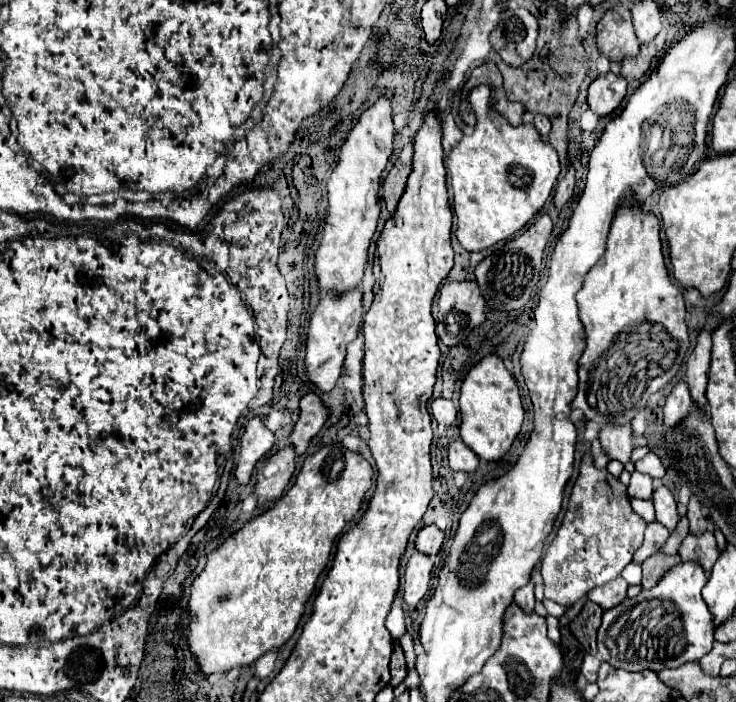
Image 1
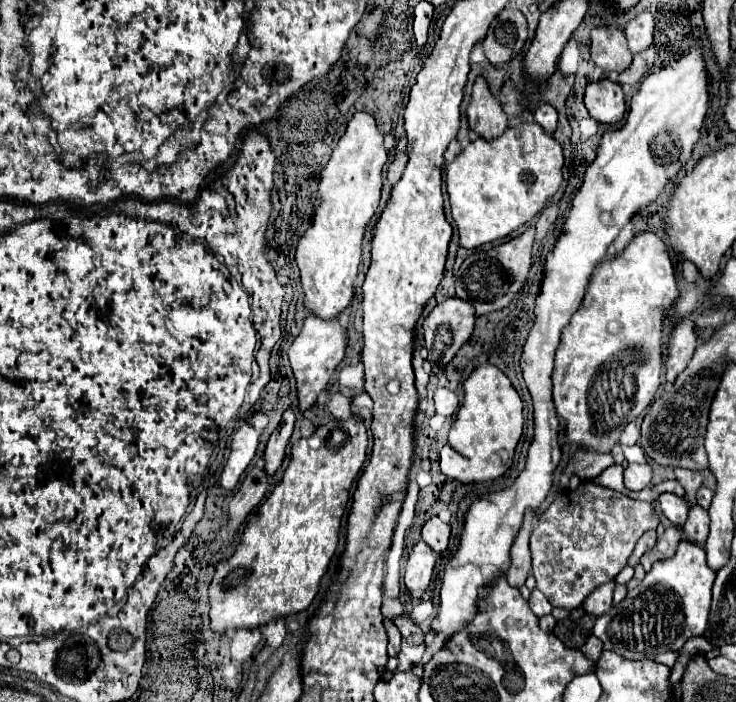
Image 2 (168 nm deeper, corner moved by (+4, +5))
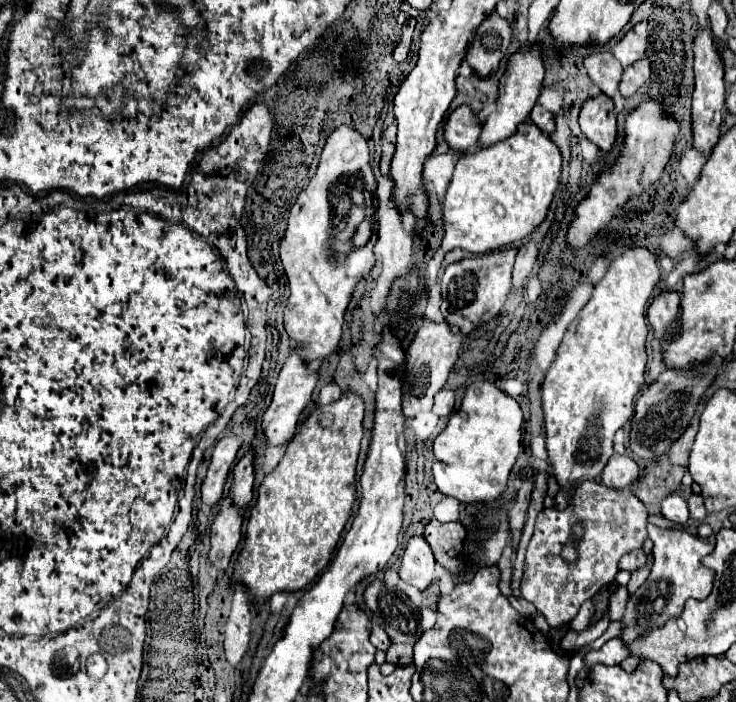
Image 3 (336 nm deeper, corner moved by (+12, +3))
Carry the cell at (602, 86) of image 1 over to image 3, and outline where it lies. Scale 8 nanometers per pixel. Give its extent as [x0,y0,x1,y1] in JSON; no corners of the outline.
[580,93,616,151]

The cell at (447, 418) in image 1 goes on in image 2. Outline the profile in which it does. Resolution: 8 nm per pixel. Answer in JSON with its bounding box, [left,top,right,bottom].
[434,389,458,417]

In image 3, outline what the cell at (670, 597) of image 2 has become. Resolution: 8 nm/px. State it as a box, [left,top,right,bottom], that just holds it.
[622,525,714,643]

